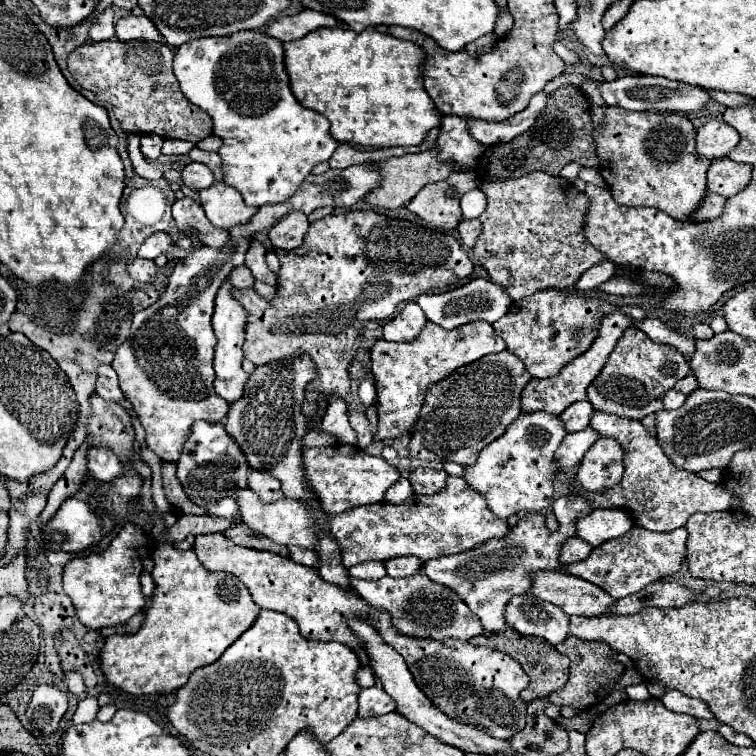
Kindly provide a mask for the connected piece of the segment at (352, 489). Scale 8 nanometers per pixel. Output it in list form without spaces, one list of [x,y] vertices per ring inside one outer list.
[[[354,445],[312,447],[304,451],[304,481],[318,497],[324,511],[344,513],[356,505],[372,505],[384,501],[384,493],[400,479],[400,471],[382,457],[372,457]]]

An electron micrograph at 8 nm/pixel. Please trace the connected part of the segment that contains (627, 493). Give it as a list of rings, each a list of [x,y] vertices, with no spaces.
[[[594,411],[590,425],[602,437],[614,437],[624,447],[624,451],[626,451],[624,477],[622,477],[620,485],[616,485],[604,493],[582,493],[574,483],[570,483],[572,493],[592,499],[592,503],[602,509],[608,509],[608,507],[626,509],[628,507],[628,513],[634,519],[634,523],[644,529],[650,529],[650,531],[674,531],[678,527],[684,527],[688,517],[698,511],[710,513],[710,511],[740,509],[740,501],[736,499],[736,495],[730,495],[730,491],[726,487],[722,487],[720,483],[710,483],[696,473],[676,467],[666,457],[666,453],[658,445],[656,437],[652,437],[640,421],[622,419],[616,415]]]

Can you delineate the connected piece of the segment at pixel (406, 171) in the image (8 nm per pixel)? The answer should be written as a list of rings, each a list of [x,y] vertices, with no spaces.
[[[430,149],[418,155],[404,155],[398,159],[388,159],[388,161],[380,161],[378,165],[380,173],[382,173],[382,185],[372,191],[364,201],[372,203],[372,205],[380,205],[386,209],[398,209],[398,207],[406,207],[410,203],[410,199],[428,183],[436,183],[436,181],[444,181],[452,171],[454,171],[454,161],[440,161],[438,159],[438,151]]]

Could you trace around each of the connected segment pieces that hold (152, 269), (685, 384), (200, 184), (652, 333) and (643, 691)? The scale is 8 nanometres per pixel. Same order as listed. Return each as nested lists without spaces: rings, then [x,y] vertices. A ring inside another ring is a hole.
[[[136,257],[130,265],[128,265],[128,273],[132,275],[132,279],[136,279],[136,281],[150,281],[156,273],[158,273],[158,265],[154,263],[154,261],[148,261],[148,259],[140,259],[140,257]]]
[[[688,373],[684,379],[680,379],[680,381],[676,383],[674,389],[680,391],[680,393],[684,393],[684,395],[690,395],[694,389],[698,389],[698,381],[696,381],[696,377],[694,377],[692,373]]]
[[[188,163],[184,169],[182,169],[182,181],[184,185],[188,185],[190,189],[196,189],[196,191],[202,191],[206,187],[210,187],[214,183],[214,175],[212,171],[202,165],[202,163]]]
[[[648,317],[648,319],[636,321],[634,325],[636,325],[640,331],[644,331],[652,341],[656,341],[656,343],[668,343],[668,345],[676,347],[678,351],[682,351],[682,355],[684,355],[686,359],[692,357],[692,353],[694,353],[694,339],[688,339],[688,341],[686,341],[686,337],[682,337],[682,335],[678,335],[676,331],[668,329],[660,319]]]
[[[638,683],[638,685],[632,685],[626,689],[627,698],[631,701],[646,701],[650,697],[648,689],[644,683]]]

